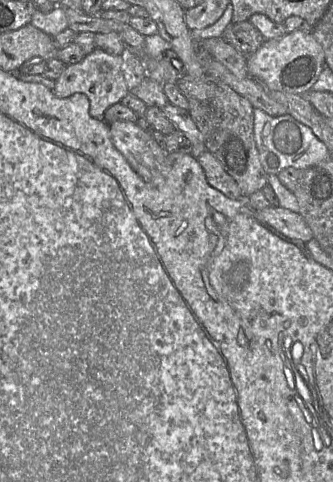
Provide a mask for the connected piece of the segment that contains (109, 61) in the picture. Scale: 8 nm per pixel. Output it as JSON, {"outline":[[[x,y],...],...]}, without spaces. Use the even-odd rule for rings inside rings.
{"outline":[[[101,49],[95,50],[73,65],[67,65],[52,90],[58,98],[68,98],[74,94],[83,94],[89,99],[89,114],[101,119],[106,110],[130,93],[123,76],[124,55],[110,55]]]}

